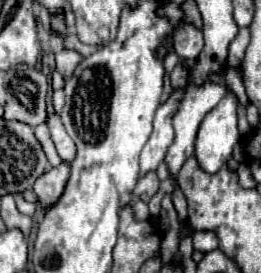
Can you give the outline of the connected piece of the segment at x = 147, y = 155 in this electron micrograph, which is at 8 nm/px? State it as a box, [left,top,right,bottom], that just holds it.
[141,89,185,175]

